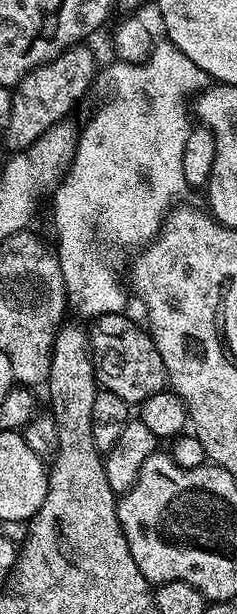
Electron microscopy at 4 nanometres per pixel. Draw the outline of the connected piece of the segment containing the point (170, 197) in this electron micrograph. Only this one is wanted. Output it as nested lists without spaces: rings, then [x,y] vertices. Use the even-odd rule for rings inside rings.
[[[166,39],[156,40],[151,54],[143,61],[115,61],[108,67],[107,98],[88,119],[87,126],[78,130],[75,155],[54,190],[55,233],[59,236],[57,256],[66,283],[68,304],[89,319],[122,314],[127,309],[125,287],[114,267],[107,265],[103,258],[103,245],[135,250],[150,245],[172,212],[175,197],[188,192],[189,186],[181,171],[181,155],[185,155],[185,139],[189,132],[188,103],[192,95],[208,88],[208,85],[207,73],[201,71],[185,51]]]

